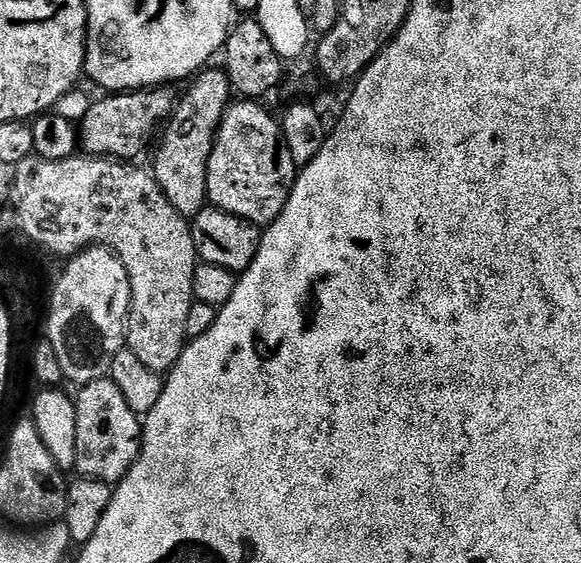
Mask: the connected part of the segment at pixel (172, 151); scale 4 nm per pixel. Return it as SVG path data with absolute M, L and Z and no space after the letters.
M213 69L200 71L188 83L189 91L180 95L173 108L173 115L167 119L167 125L160 135L161 143L157 146L157 155L151 165L153 179L159 184L163 196L167 196L169 203L187 220L206 209L207 160L211 160L211 148L217 139L217 129L235 94L224 69Z

